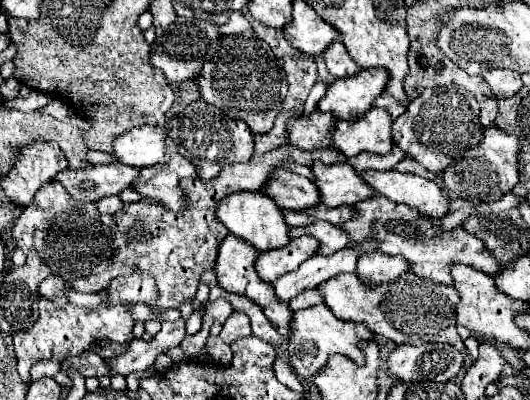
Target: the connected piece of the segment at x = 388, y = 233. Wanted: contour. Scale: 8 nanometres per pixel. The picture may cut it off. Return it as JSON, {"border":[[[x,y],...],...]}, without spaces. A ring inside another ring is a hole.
{"border":[[[373,196],[369,200],[359,202],[355,208],[361,208],[361,216],[357,220],[349,220],[349,224],[343,224],[351,240],[361,242],[373,236],[375,240],[379,240],[381,252],[391,254],[391,256],[403,256],[405,260],[409,260],[413,272],[421,278],[429,278],[443,286],[453,286],[455,284],[451,276],[453,264],[473,266],[491,276],[505,270],[505,266],[497,262],[497,256],[491,250],[487,250],[487,246],[475,234],[471,236],[463,226],[457,226],[445,232],[439,224],[441,222],[439,218],[423,216],[421,212],[411,210],[405,204],[391,202],[385,196]],[[373,220],[375,220],[375,226],[373,226]]]}

